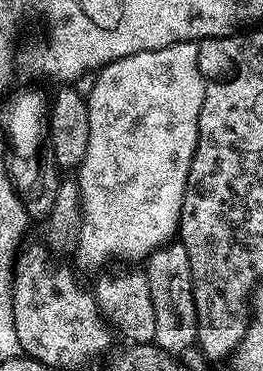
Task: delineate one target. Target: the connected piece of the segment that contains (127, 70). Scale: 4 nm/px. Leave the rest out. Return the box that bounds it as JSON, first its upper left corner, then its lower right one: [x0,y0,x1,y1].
[73,41,205,270]

